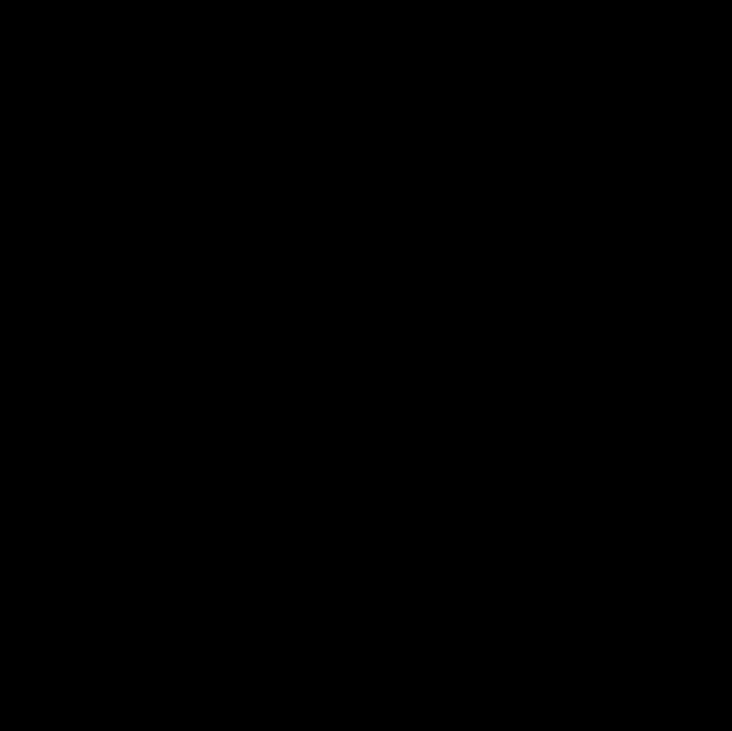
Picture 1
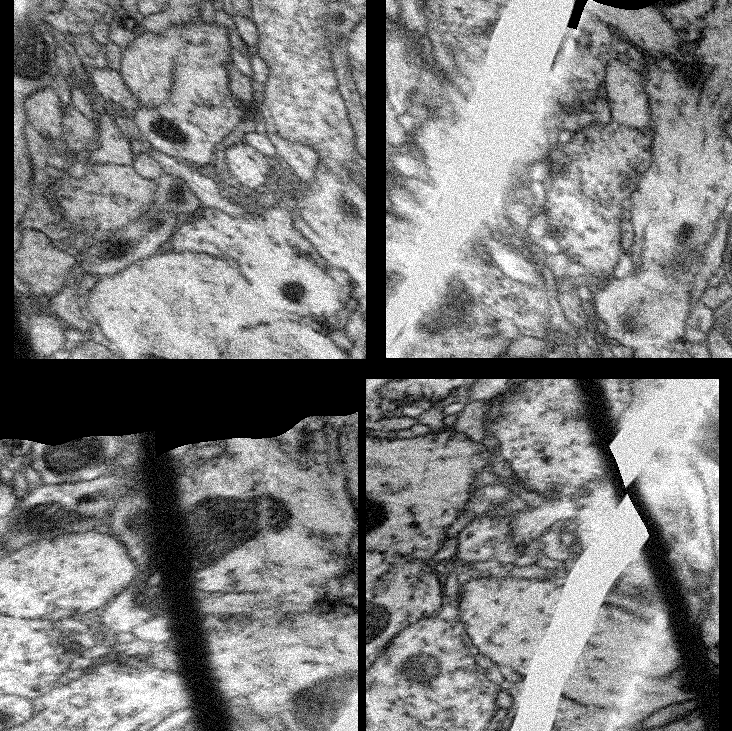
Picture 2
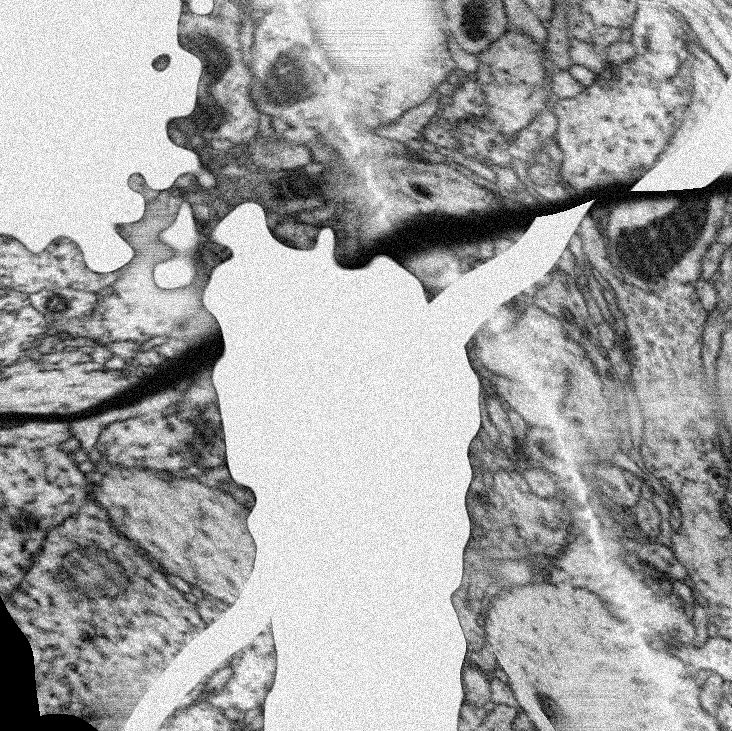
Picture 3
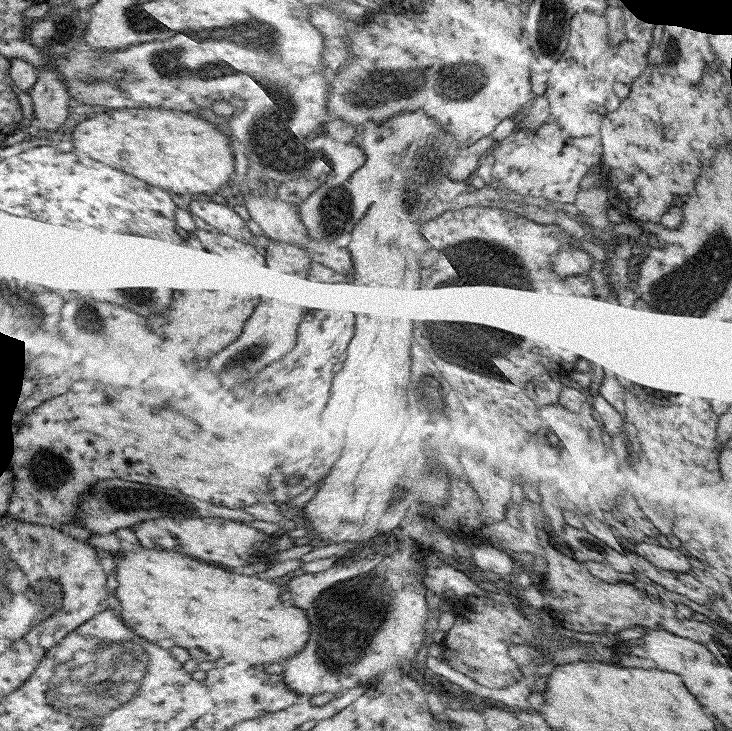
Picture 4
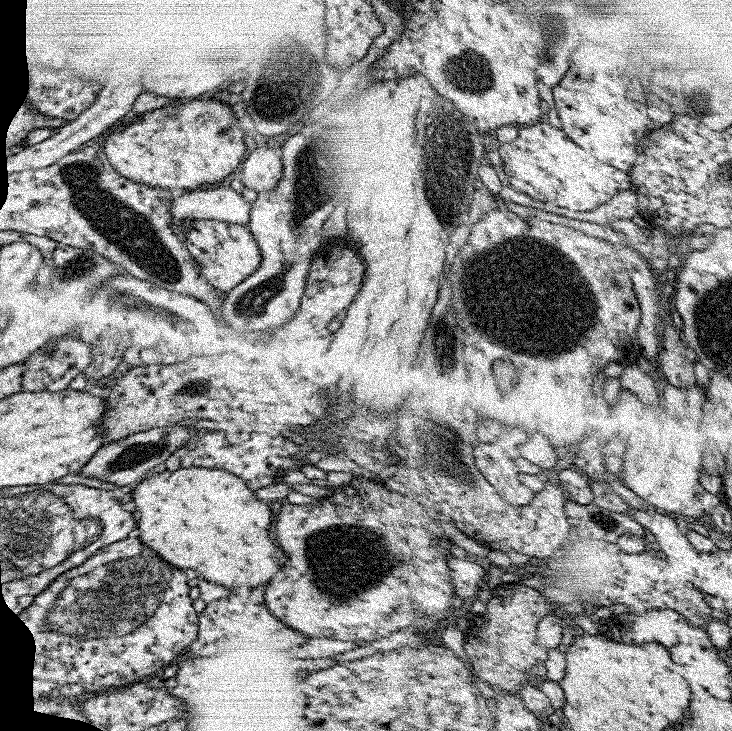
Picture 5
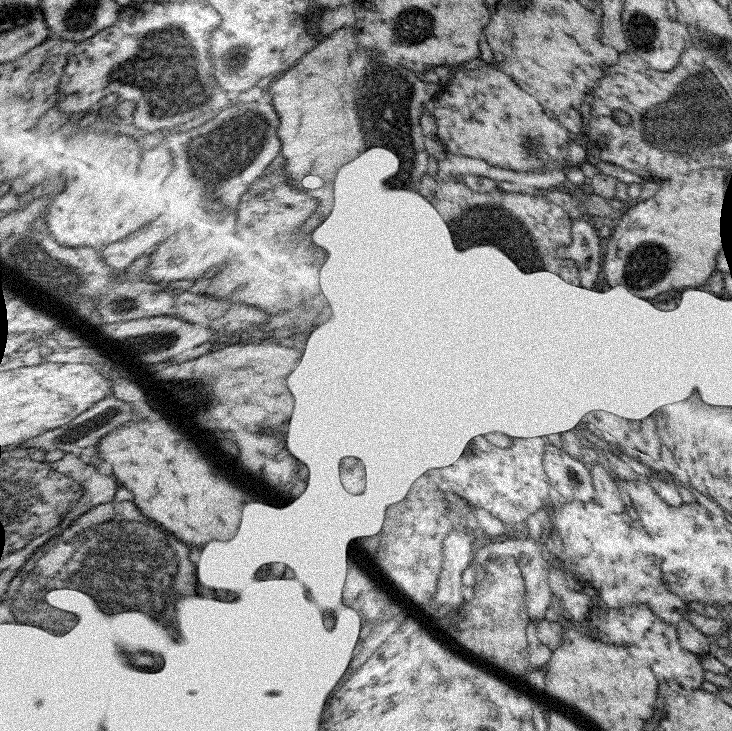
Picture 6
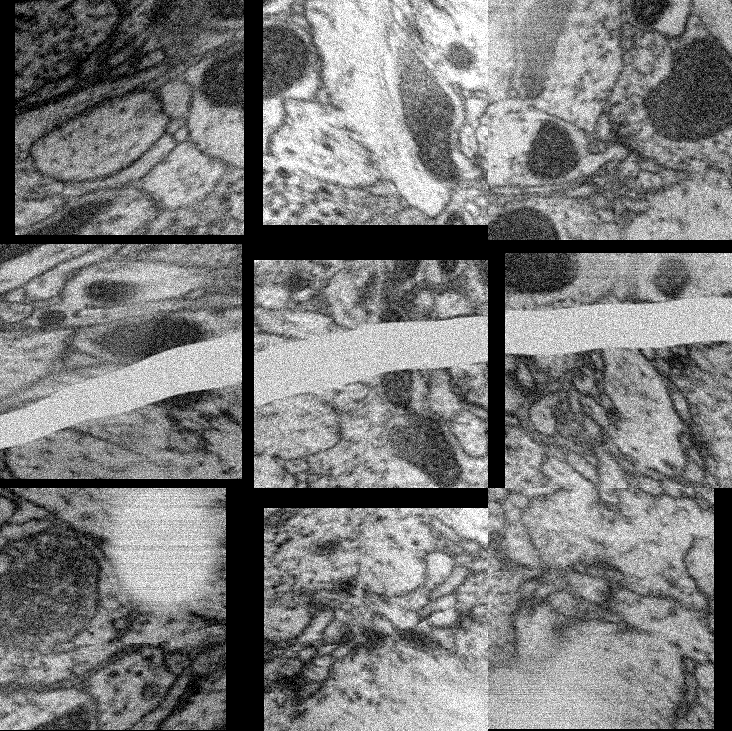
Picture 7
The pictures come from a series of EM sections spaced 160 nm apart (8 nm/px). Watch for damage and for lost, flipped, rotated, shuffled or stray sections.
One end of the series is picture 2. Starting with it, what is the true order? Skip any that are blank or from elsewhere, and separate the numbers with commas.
2, 3, 4, 5, 6, 7

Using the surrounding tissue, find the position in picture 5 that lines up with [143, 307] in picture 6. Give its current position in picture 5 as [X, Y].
[184, 287]

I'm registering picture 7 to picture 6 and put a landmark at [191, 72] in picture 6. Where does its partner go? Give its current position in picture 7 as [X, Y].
[209, 7]

